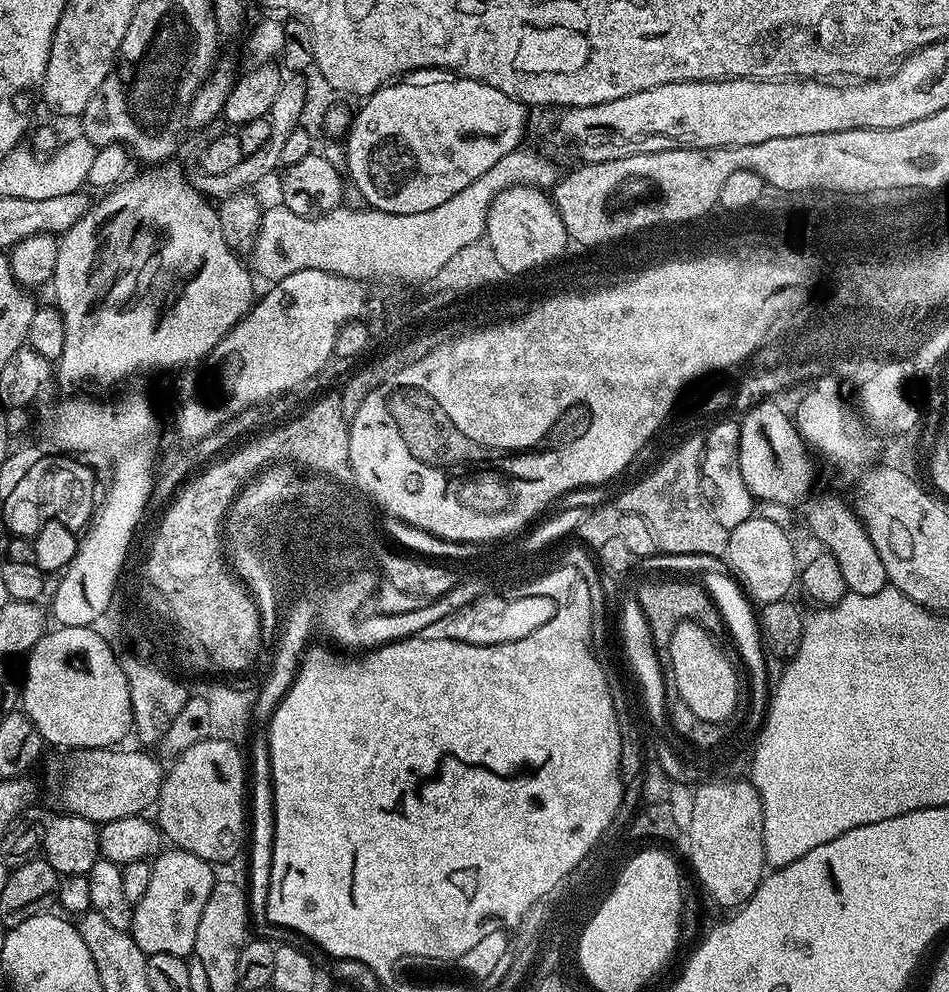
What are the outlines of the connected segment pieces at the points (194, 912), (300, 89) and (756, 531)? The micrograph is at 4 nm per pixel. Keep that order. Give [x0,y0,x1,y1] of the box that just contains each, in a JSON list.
[[129,848,218,958],[190,74,308,202],[726,516,797,603]]

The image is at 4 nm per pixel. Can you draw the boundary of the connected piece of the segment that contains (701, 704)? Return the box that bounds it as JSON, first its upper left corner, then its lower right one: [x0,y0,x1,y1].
[666,620,740,724]

